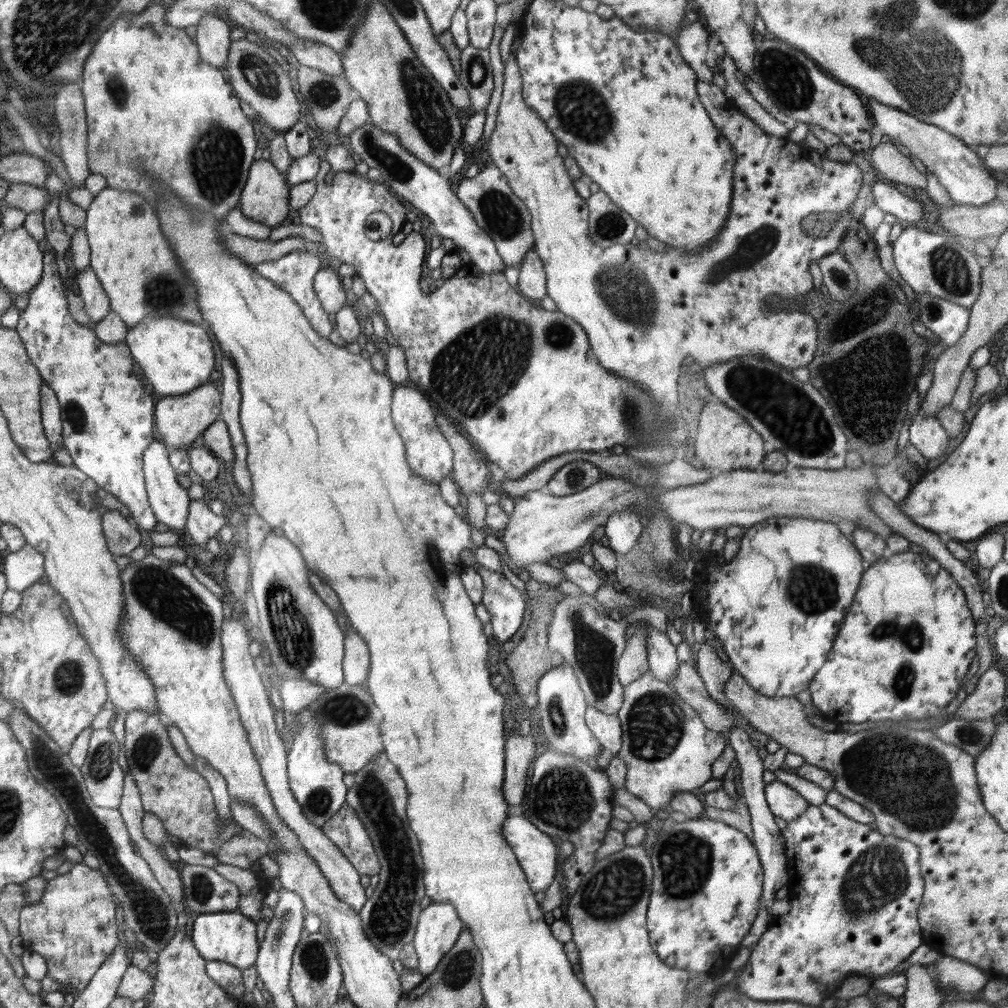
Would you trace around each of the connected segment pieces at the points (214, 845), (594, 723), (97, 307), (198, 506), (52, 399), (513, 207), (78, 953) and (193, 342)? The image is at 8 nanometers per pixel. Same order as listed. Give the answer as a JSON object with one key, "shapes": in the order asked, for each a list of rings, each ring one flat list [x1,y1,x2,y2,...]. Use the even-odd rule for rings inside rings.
{"shapes":[[[132,710,126,714,125,727,124,752,143,810,160,818,167,833,178,837,184,847,215,853,224,842,241,832,236,822,230,822,228,827,219,826,206,780,176,754,160,717,146,714,144,710]],[[588,706,585,712,588,728,594,738,601,744,601,748,610,750,615,757,621,749,622,729,617,713,606,714]],[[90,266,84,272,73,271,75,289,82,298,88,319,96,324,111,312,111,303]],[[192,500,190,502,185,529,192,540,204,550,206,550,208,540,219,534,220,528,226,524,228,524,227,516,216,515,204,503,204,500]],[[43,381,42,387,40,387,40,408,41,424,46,437,48,437,48,441,50,441,52,452,54,452,63,446,61,436,62,414,60,414,61,408,59,400,46,381]],[[491,161,478,175,472,178,465,177,460,182,456,195,470,209,478,226,494,240,498,254,507,266,520,268,524,256,534,248,530,211,512,192,498,166]],[[83,862,73,864,65,874,46,880,42,900,32,907,23,907,19,913,22,946,46,960,48,976,60,984,58,992,64,995,84,990,120,943,115,903,102,873]],[[165,317,146,318,136,327,127,330,125,345,145,381,163,397,192,392,194,388,210,382,210,374,216,368,216,354,206,328]]]}

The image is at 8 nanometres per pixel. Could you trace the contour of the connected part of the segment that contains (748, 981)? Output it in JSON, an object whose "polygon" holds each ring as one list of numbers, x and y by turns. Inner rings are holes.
{"polygon":[[777,779,770,784,765,784,765,800,772,814,783,818,788,823,788,826,781,831,781,836,784,840,788,860,790,878,788,885,792,906,790,906,787,914,774,917,772,926,767,928,762,937,750,948,750,958,741,968,736,987,752,1000,774,1000,774,1002,776,1000,794,1000,794,1002,818,1006,822,1000,828,996,833,996,838,985,842,983,842,979,848,975,874,973,874,975,878,975,878,978,882,978,892,974,892,969,896,969,898,964,906,960,923,943,922,931,918,924,918,908,922,903,924,894,924,879,920,875,921,853,919,848,908,840,901,840,896,836,883,836,876,830,871,830,867,824,850,819,828,804,808,805,806,800,799,796,793,788]]}

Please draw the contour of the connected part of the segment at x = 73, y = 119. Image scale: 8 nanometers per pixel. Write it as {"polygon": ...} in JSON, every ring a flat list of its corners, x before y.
{"polygon":[[66,84,57,88,57,94,54,100,54,118,58,122,60,141,59,155,66,166,68,176,72,180,74,188,84,187,86,178,90,176,90,168,88,166,88,138,84,97,78,84]]}

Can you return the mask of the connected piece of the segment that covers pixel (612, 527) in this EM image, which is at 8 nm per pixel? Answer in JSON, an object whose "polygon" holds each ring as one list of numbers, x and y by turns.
{"polygon":[[631,508,614,511,602,527,608,538,608,547,620,554,626,554,638,542,643,524]]}

